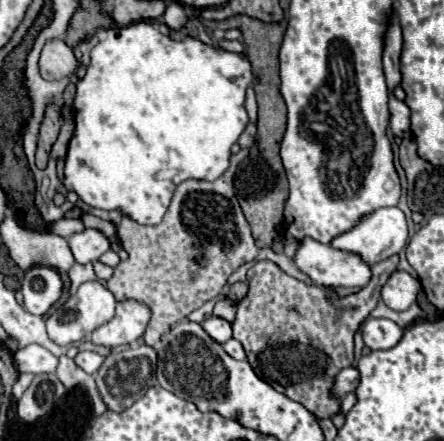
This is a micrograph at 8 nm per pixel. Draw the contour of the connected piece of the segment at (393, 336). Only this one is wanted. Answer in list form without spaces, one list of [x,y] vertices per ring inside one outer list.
[[[368,317],[362,325],[362,337],[366,347],[374,349],[390,349],[402,339],[402,329],[390,319],[374,319]]]

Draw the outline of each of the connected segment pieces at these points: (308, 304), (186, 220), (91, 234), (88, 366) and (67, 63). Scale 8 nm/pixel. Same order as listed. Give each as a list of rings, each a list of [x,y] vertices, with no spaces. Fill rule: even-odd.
[[[392,255],[376,265],[372,265],[372,279],[370,283],[356,295],[348,295],[344,299],[334,299],[326,293],[324,287],[306,285],[290,275],[286,275],[276,263],[272,261],[256,261],[248,273],[248,293],[244,299],[236,303],[236,319],[232,321],[234,337],[242,343],[246,351],[246,361],[252,365],[260,379],[266,377],[266,383],[272,385],[276,391],[288,395],[290,399],[302,403],[308,411],[312,411],[320,419],[328,419],[340,411],[340,401],[330,397],[330,387],[334,377],[344,369],[350,367],[354,361],[354,333],[360,323],[370,315],[380,299],[380,289],[388,281],[388,277],[396,271],[398,255]]]
[[[244,151],[234,155],[230,169],[212,183],[196,179],[180,183],[158,225],[140,225],[126,215],[122,217],[116,235],[128,259],[114,269],[108,289],[118,301],[138,299],[152,309],[152,321],[144,335],[146,345],[154,347],[174,323],[186,319],[208,299],[216,299],[226,287],[228,277],[240,265],[258,257],[260,249],[254,243],[232,185],[236,165],[242,159]]]
[[[84,229],[82,233],[74,233],[68,243],[78,263],[90,263],[110,249],[106,235],[98,229]]]
[[[80,351],[78,355],[76,355],[76,365],[78,367],[82,367],[86,373],[96,373],[100,367],[102,367],[102,363],[104,363],[104,357],[102,355],[98,355],[96,351]]]
[[[56,39],[44,45],[40,55],[40,73],[48,81],[58,81],[62,77],[70,77],[78,67],[78,61],[72,53],[72,49]]]

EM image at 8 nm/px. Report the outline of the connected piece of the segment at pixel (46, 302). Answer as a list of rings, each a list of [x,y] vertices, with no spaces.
[[[32,267],[24,273],[22,297],[24,307],[32,315],[44,315],[62,297],[62,277],[50,267]]]

